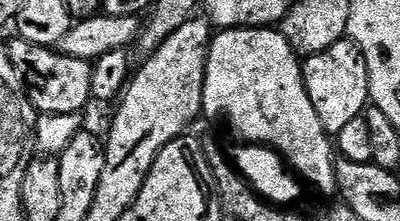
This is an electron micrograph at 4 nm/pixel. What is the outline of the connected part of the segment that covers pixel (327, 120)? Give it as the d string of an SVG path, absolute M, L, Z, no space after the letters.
M348 41L331 45L331 49L323 49L323 53L308 56L301 63L301 77L305 82L306 97L314 109L319 125L325 134L335 137L339 129L349 122L362 118L365 103L370 102L369 82L365 72L365 64L361 62L361 54Z

